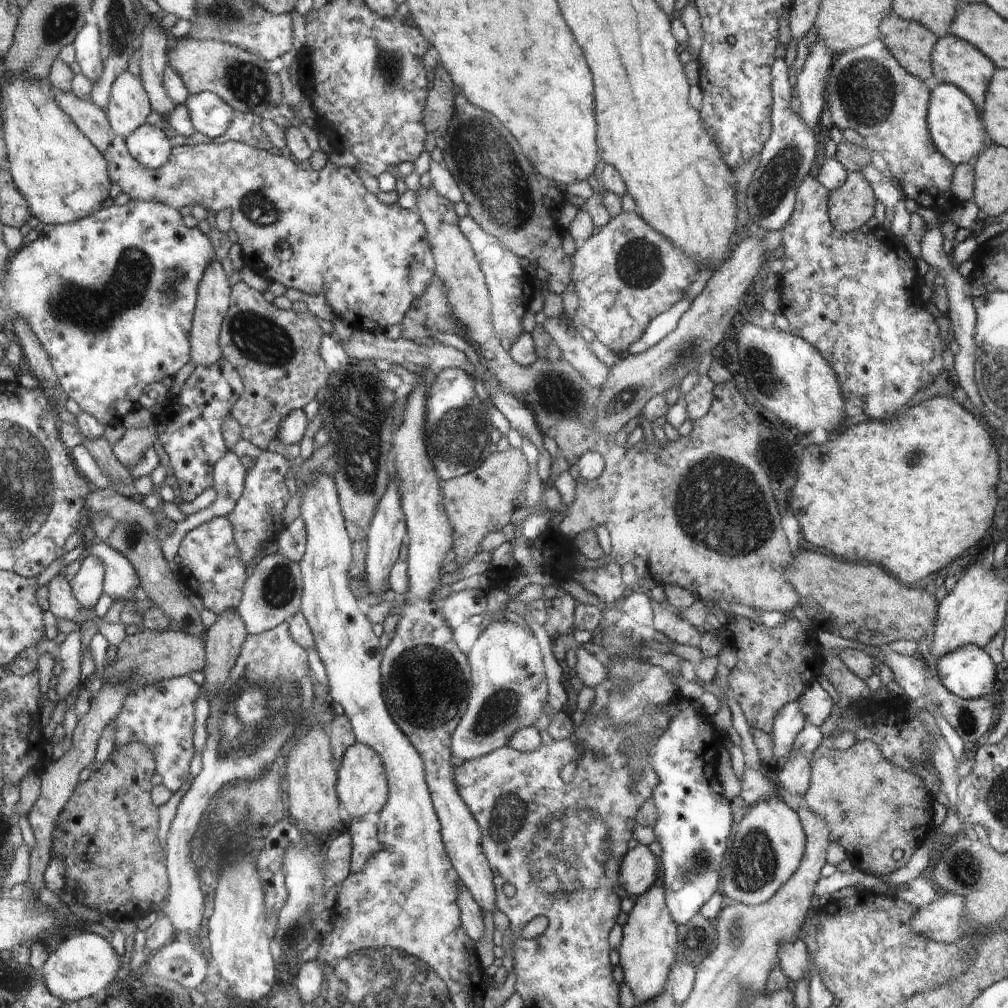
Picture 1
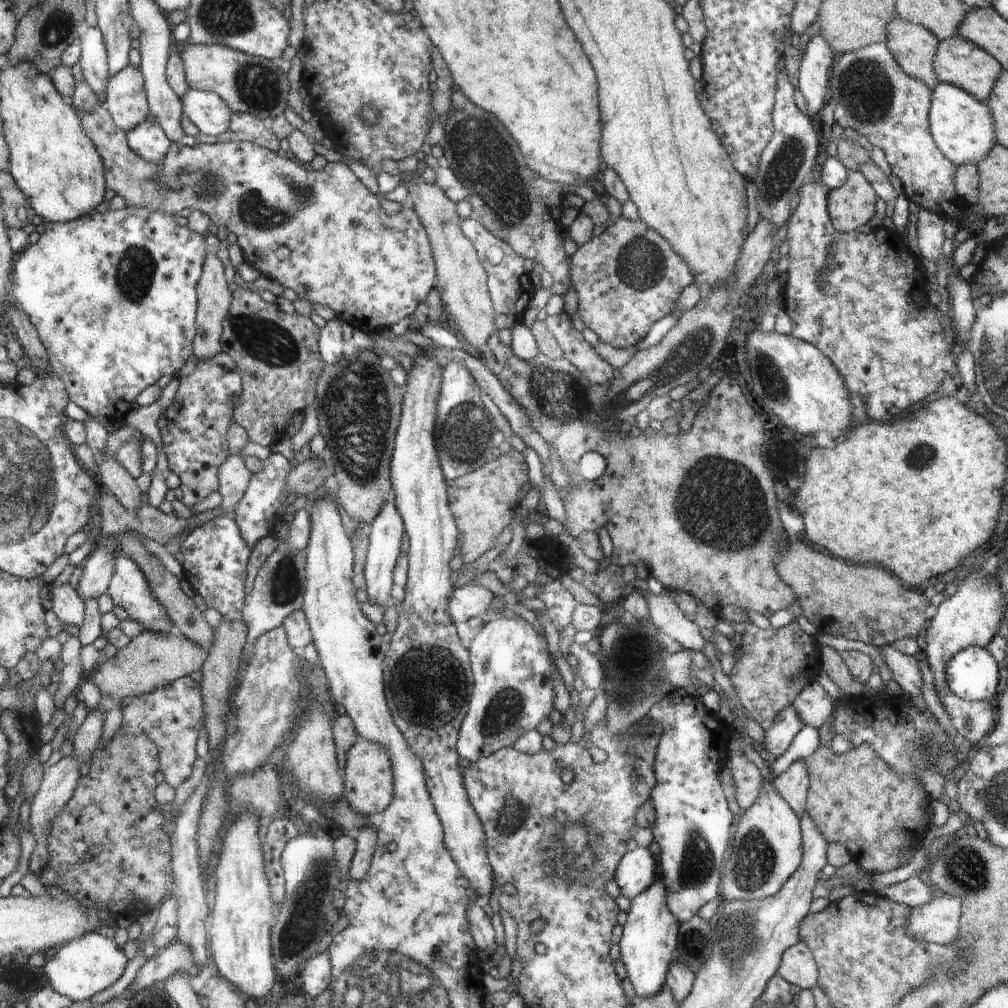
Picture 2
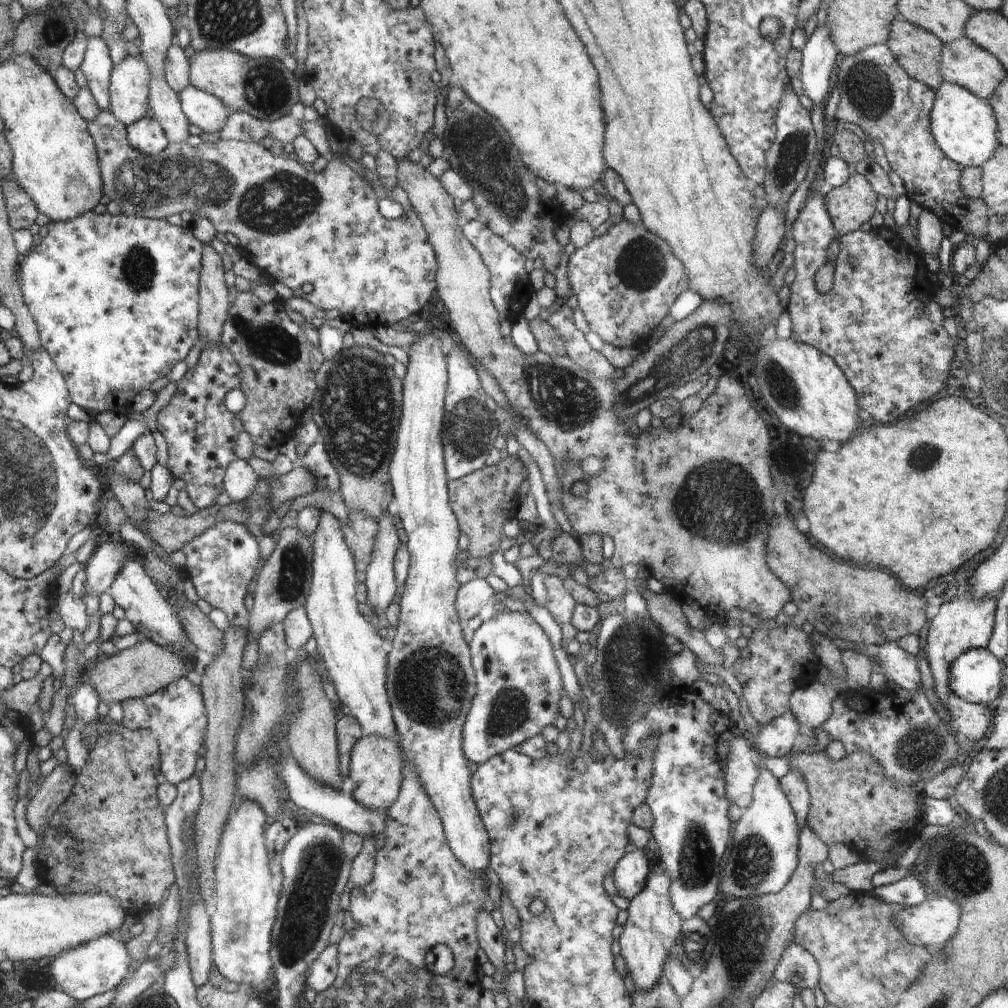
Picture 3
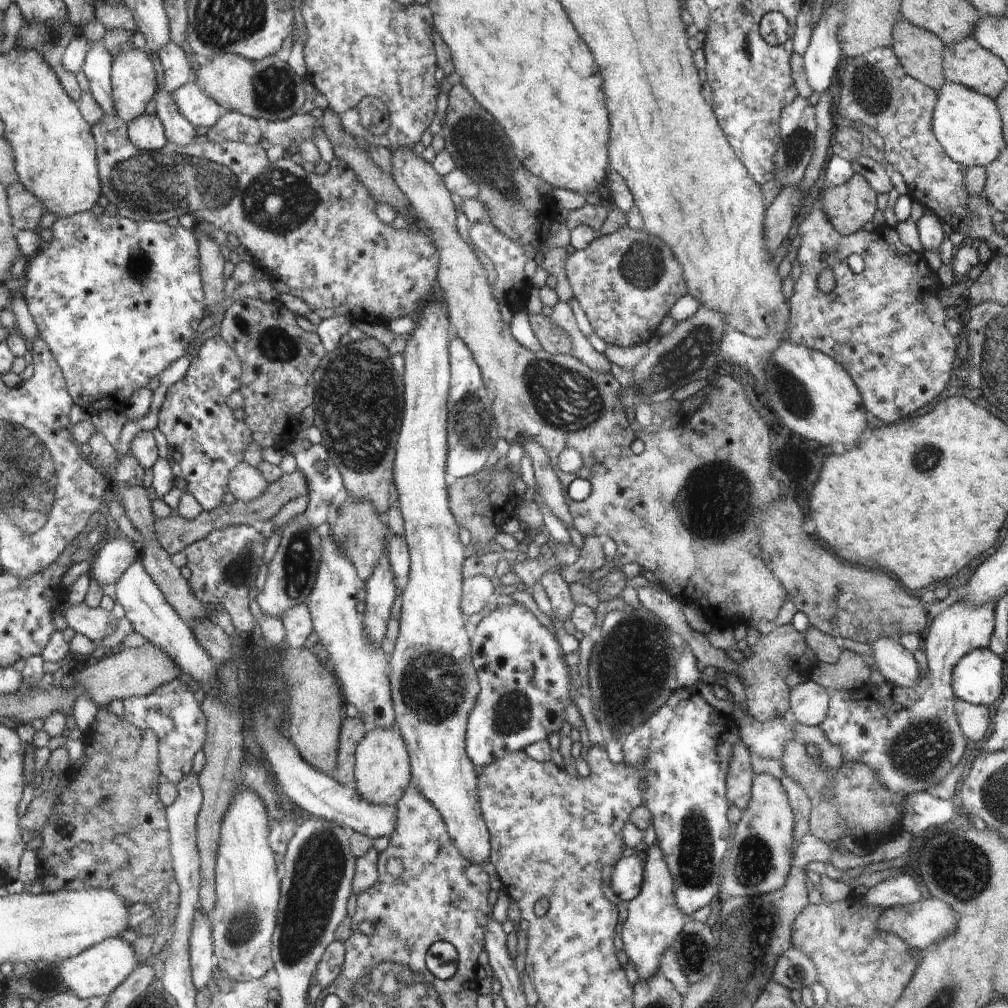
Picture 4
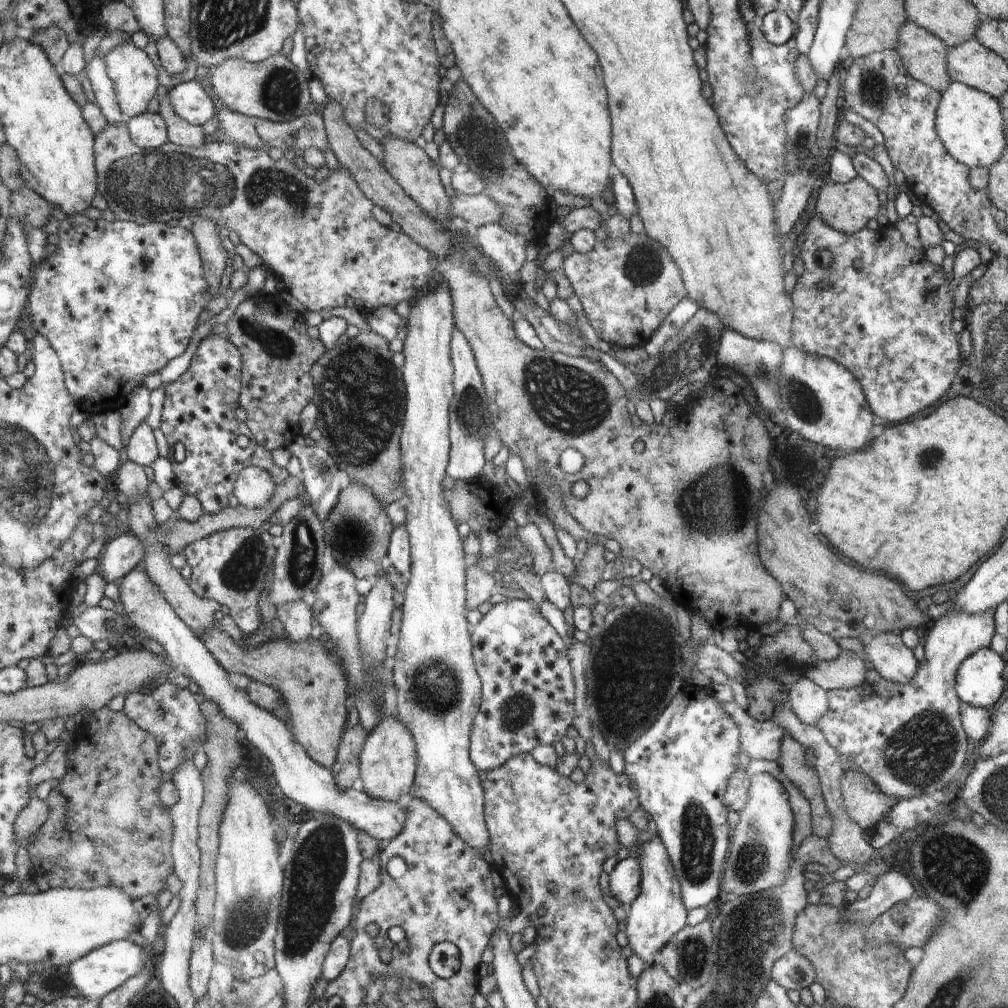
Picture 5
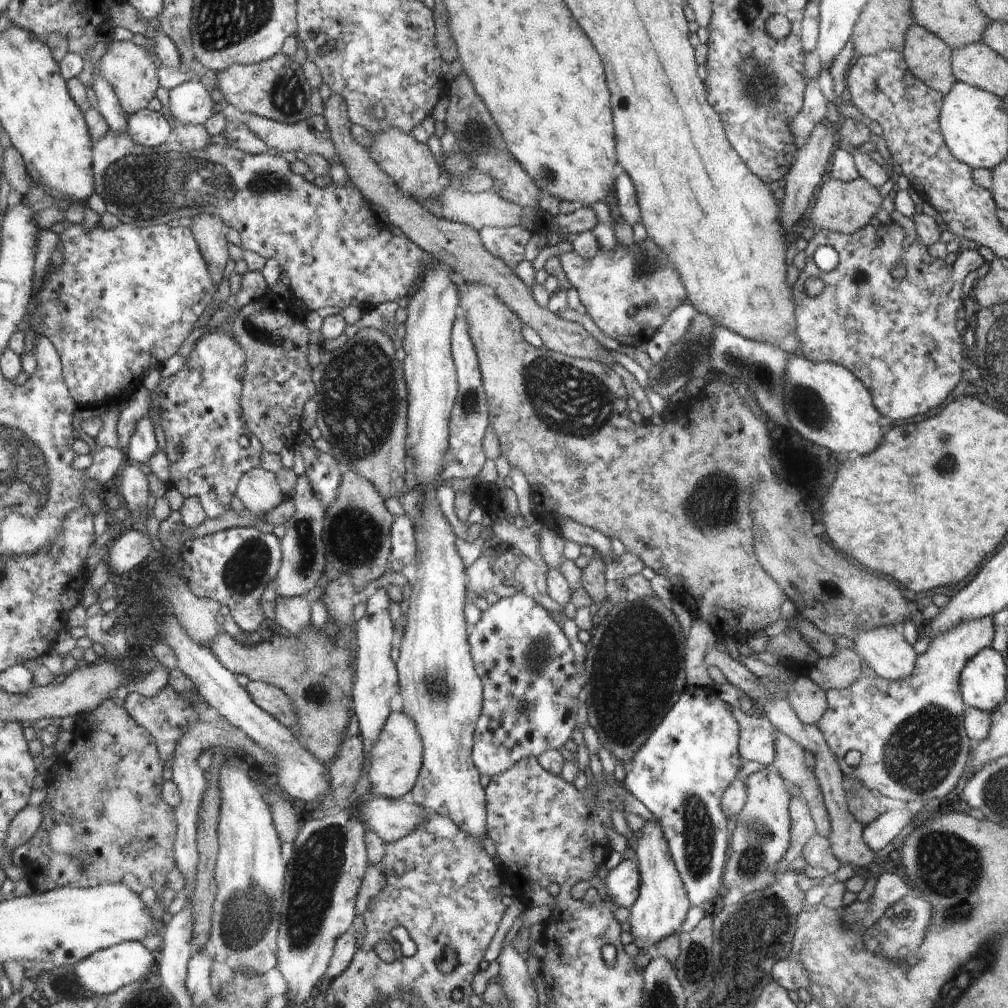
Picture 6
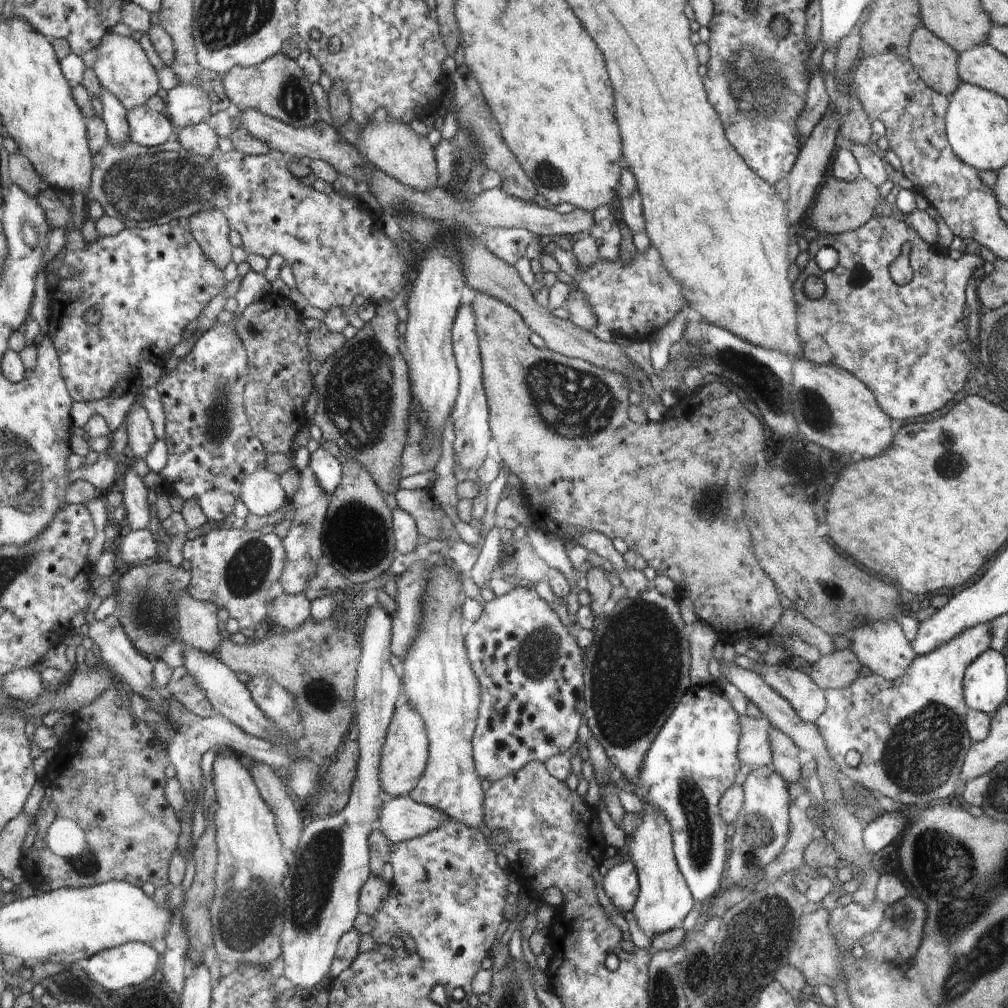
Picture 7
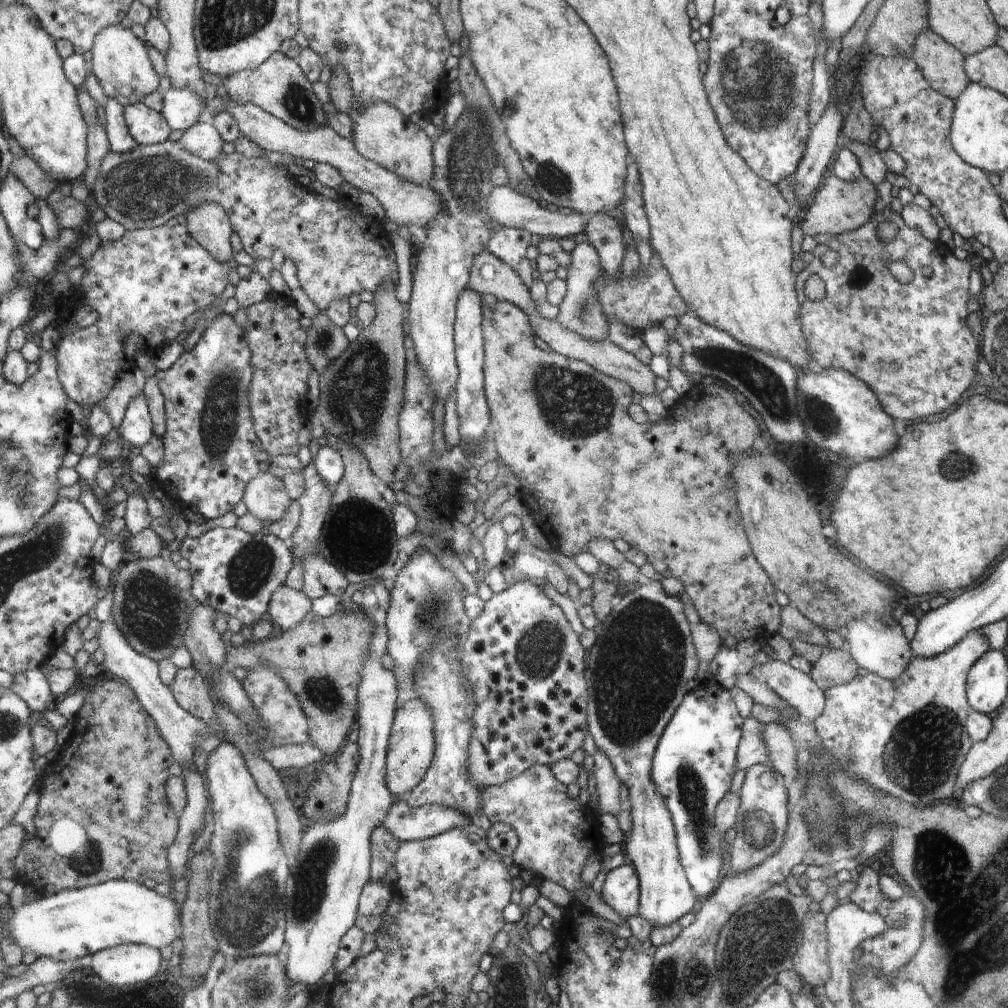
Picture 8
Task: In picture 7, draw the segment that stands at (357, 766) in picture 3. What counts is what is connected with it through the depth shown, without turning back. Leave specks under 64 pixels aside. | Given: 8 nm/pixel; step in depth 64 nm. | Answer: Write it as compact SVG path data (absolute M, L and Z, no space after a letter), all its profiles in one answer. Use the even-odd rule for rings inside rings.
M407 702L396 708L387 732L386 743L383 744L380 778L384 792L393 797L408 795L423 775L426 762L428 762L426 723L422 715Z

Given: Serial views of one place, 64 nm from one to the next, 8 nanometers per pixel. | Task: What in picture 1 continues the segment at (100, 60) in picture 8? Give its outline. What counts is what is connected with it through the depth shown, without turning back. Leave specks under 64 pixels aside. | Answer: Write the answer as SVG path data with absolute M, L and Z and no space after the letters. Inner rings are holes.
M126 71L114 83L112 100L106 109L114 130L125 139L148 123L153 104L141 76Z

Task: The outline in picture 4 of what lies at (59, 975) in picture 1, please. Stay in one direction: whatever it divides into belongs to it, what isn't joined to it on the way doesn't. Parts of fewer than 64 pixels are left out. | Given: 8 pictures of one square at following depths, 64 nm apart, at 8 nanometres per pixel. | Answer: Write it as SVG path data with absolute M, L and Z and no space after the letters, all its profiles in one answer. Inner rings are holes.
M113 938L97 944L80 956L58 965L63 982L83 999L109 997L117 988L131 978L132 973L142 966L134 944L127 939Z

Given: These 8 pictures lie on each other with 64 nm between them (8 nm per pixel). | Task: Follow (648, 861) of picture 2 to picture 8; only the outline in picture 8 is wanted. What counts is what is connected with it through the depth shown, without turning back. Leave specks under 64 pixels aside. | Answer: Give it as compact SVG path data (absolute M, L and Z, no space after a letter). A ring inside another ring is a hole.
M623 864L618 868L609 870L605 878L604 886L602 889L601 898L612 907L614 912L620 914L626 921L630 916L638 916L638 879L634 872L634 866L630 864Z

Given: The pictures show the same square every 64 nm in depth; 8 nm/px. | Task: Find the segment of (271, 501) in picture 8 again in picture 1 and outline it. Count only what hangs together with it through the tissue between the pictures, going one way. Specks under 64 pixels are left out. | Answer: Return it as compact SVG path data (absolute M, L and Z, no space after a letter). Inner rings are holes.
M232 450L215 466L215 488L218 492L217 499L205 510L188 515L186 520L177 524L177 529L173 532L173 535L162 541L162 550L164 550L164 555L168 562L174 562L174 560L178 558L183 540L195 528L214 520L216 517L228 517L234 512L239 500L243 498L247 490L248 471L246 466L242 464L242 457L238 456L238 454Z

